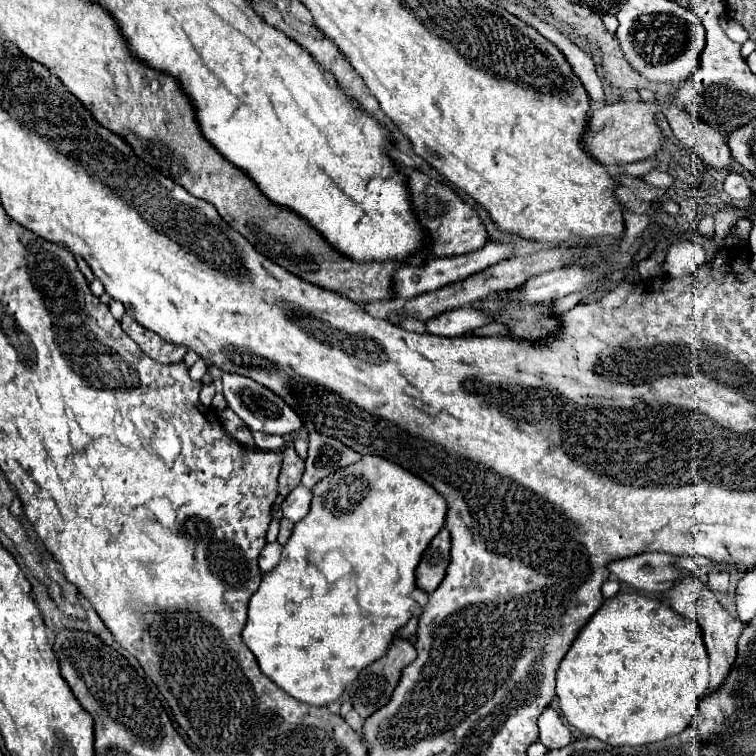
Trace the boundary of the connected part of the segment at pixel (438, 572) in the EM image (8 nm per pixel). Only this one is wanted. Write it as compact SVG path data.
M442 527L420 559L420 565L416 569L416 585L428 593L436 591L442 579L446 577L448 563L450 563L450 531Z

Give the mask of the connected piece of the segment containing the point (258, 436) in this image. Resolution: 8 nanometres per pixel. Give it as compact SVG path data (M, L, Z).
M254 433L254 441L256 441L256 447L258 449L264 449L264 451L280 451L284 449L284 437L280 435L266 435L266 433Z

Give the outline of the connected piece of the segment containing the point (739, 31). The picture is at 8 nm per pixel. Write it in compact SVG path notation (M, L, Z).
M722 17L722 19L720 19L720 25L722 25L724 33L726 33L732 41L736 41L736 43L742 45L742 43L748 39L746 29L744 29L736 19L732 19L732 17Z

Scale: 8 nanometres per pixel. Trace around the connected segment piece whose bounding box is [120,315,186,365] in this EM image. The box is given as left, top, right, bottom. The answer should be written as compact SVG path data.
M124 315L120 319L122 329L128 333L128 337L154 361L162 363L162 365L170 365L170 363L180 363L184 359L186 347L182 345L174 345L168 343L164 339L160 339L156 333L144 329L142 325L138 325L130 315Z

